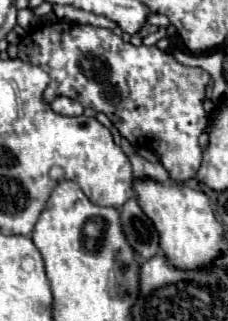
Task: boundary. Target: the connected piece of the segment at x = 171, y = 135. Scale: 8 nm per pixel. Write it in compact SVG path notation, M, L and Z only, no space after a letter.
M59 20L51 26L25 34L19 42L19 58L37 64L49 74L51 84L45 90L45 102L51 104L57 96L79 100L85 108L103 112L119 128L121 136L125 136L133 146L153 148L173 180L185 182L197 174L201 166L201 150L197 144L195 124L201 124L201 130L207 124L203 100L205 100L205 88L211 78L203 68L185 66L177 62L171 52L159 50L157 46L145 46L145 44L133 46L131 42L125 42L121 36L113 34L107 28L83 26L65 20Z

